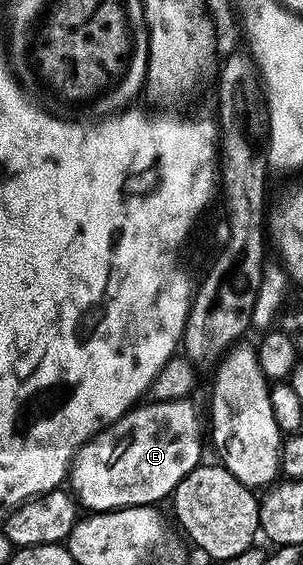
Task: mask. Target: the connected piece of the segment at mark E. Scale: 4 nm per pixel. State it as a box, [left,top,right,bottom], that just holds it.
[69,399,205,512]

